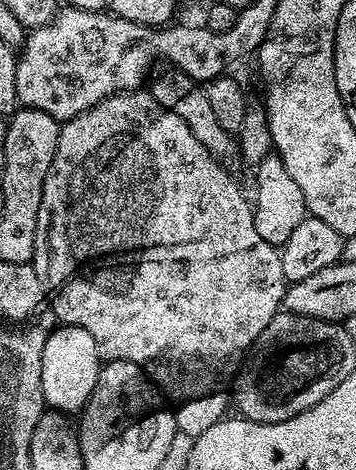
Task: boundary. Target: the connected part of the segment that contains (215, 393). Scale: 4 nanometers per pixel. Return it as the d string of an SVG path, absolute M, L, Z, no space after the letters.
M149 91L119 92L61 125L56 154L44 178L40 214L36 222L36 246L32 263L55 317L62 324L88 330L88 334L92 334L92 339L96 341L99 357L103 361L123 360L140 366L173 412L175 429L193 437L204 434L204 430L216 426L216 422L227 415L226 403L229 405L232 400L232 381L244 357L260 338L264 326L268 326L268 322L272 322L272 318L283 307L288 287L281 251L256 234L251 201L247 193L245 196L238 189L237 182L230 177L228 169L222 168L222 164L219 157L200 146L199 139L192 134L192 130L188 130L184 118L164 110L164 106L152 99Z

